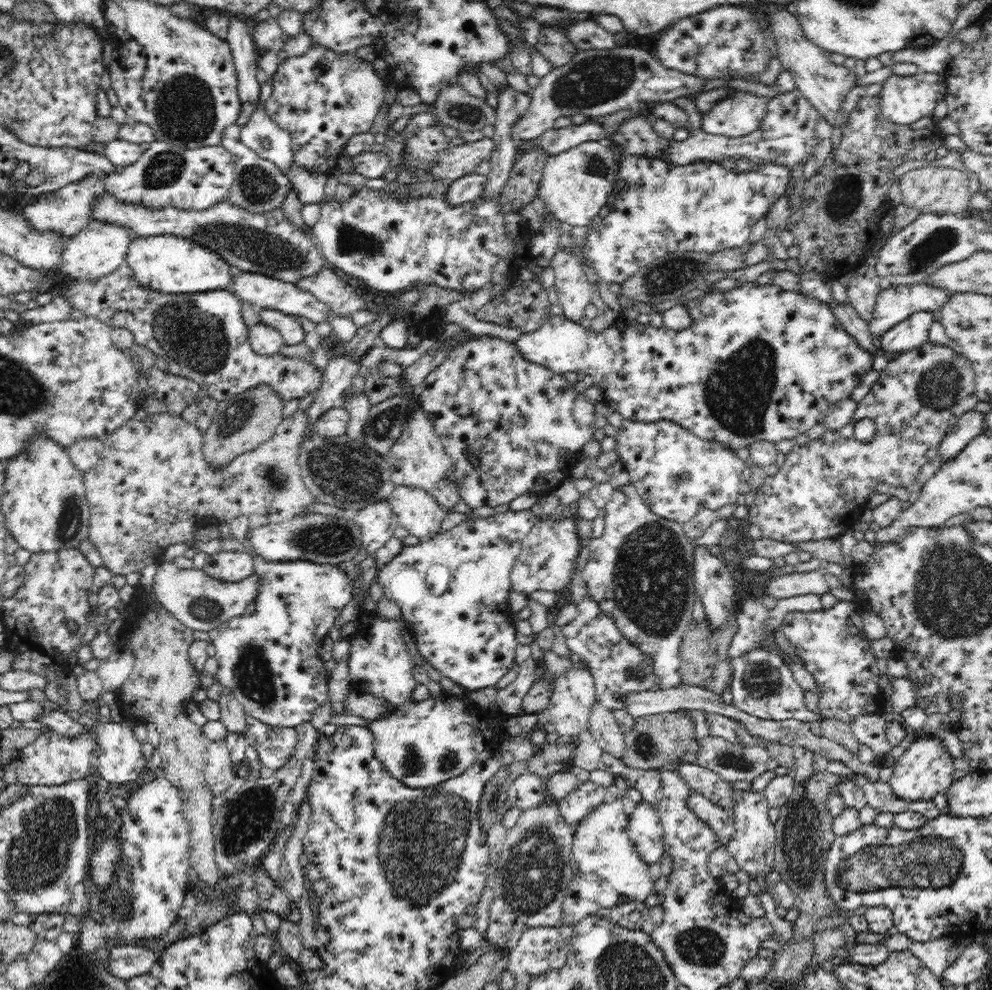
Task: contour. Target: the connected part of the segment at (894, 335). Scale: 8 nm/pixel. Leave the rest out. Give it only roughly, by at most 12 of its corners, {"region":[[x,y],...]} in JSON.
{"region":[[915,312],[880,336],[884,352],[929,342],[931,312]]}

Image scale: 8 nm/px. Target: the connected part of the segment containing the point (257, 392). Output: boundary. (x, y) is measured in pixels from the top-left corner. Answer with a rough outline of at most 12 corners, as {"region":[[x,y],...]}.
{"region":[[270,385],[220,401],[204,431],[208,464],[268,440],[285,402]]}

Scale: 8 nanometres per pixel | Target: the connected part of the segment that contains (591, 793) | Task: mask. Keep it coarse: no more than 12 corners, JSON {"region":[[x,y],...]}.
{"region":[[586,781],[556,801],[562,819],[578,825],[608,800],[605,788]]}

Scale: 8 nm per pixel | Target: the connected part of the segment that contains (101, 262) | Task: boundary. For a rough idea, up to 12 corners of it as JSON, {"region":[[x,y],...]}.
{"region":[[92,218],[67,239],[60,268],[98,280],[127,264],[135,232]]}

